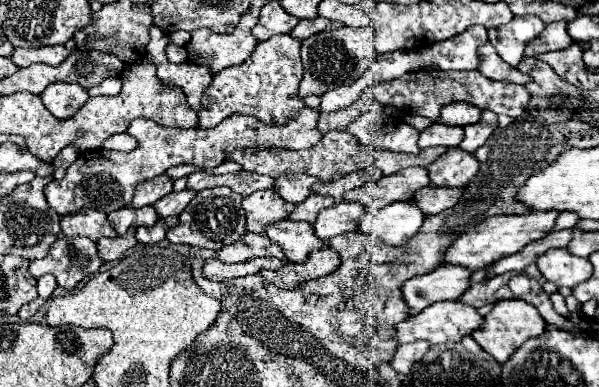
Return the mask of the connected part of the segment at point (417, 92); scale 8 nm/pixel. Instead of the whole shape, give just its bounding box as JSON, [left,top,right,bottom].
[372,70,528,120]

